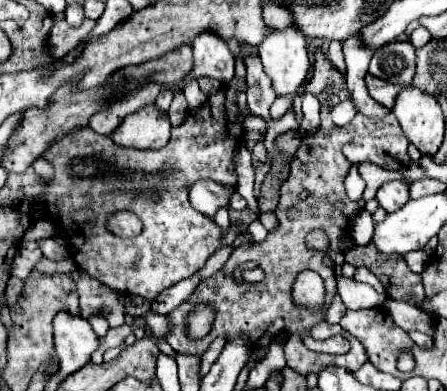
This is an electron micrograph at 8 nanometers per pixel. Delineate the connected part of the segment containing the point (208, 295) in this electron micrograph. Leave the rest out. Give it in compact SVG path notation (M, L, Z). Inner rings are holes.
M326 97L322 101L320 125L318 125L314 137L302 139L302 143L300 143L294 159L292 159L290 179L282 183L280 203L278 203L278 209L276 209L276 217L278 217L280 227L274 233L270 233L266 237L266 241L262 241L262 243L246 243L246 245L236 247L232 257L226 261L224 271L220 269L212 277L204 279L204 283L200 283L200 287L190 295L190 299L186 303L182 303L180 307L176 307L176 311L170 311L166 315L170 325L172 325L170 333L166 335L166 341L170 343L170 347L176 353L188 353L188 355L202 357L204 351L208 349L208 345L216 337L226 337L230 341L238 333L246 333L252 339L254 347L268 345L274 339L274 335L280 335L280 333L298 333L298 335L302 335L304 345L310 351L328 353L328 355L344 355L344 353L350 351L350 343L348 343L346 337L316 341L308 335L310 329L324 319L326 307L332 301L332 297L336 295L336 275L334 275L334 263L328 261L326 255L320 255L320 253L314 253L312 249L308 249L304 245L304 237L312 229L320 227L328 233L332 249L336 249L338 239L336 239L334 233L348 233L352 219L362 211L358 207L358 203L348 199L348 195L344 191L344 179L350 171L350 163L342 155L342 145L356 139L356 137L364 137L364 135L378 135L378 137L382 137L382 135L402 135L402 127L398 123L398 119L392 117L390 113L384 119L368 119L368 117L356 113L352 123L348 123L344 127L338 127L330 119L330 107L332 107L332 101L330 101L330 97ZM302 191L308 193L306 201L300 201L300 197L298 197ZM246 261L256 261L264 269L264 273L266 273L264 281L260 281L260 283L238 283L238 281L232 279L234 269L240 263L246 263ZM304 269L312 269L324 279L326 299L324 299L324 307L318 309L318 311L296 305L290 297L290 289L296 281L296 275ZM198 303L212 305L216 309L216 321L214 321L214 327L212 327L208 337L192 341L184 333L184 315L188 317Z

